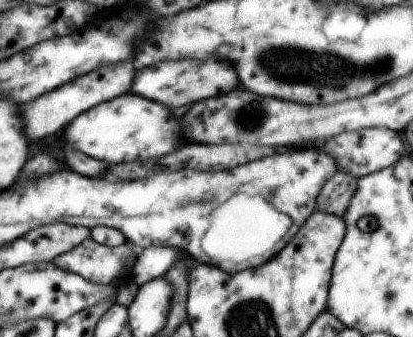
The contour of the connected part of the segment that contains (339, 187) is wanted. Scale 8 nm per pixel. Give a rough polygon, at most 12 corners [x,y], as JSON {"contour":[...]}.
{"contour":[[335,172],[318,195],[317,209],[343,217],[358,179]]}

